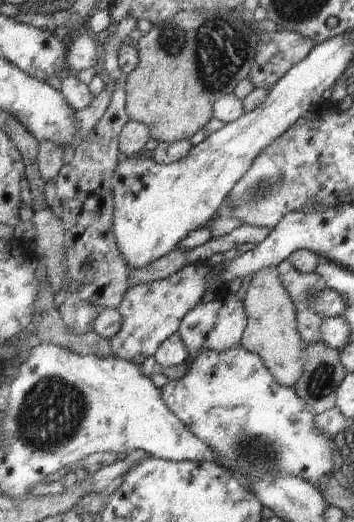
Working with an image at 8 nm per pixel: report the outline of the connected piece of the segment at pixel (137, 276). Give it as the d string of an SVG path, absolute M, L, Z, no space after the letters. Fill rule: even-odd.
M175 247L167 255L162 256L151 264L147 264L143 268L129 269L129 280L133 280L133 284L138 285L168 279L169 276L187 265L186 253L181 248Z

